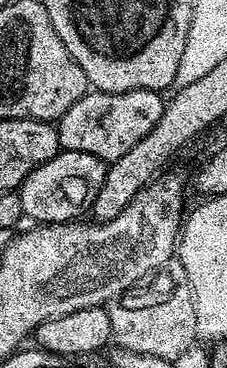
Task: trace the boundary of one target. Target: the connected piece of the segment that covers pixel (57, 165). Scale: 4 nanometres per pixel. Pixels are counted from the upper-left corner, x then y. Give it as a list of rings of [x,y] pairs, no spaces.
[[[67,150],[57,152],[54,158],[50,158],[42,166],[35,168],[19,186],[18,191],[25,217],[29,221],[32,219],[32,222],[39,222],[40,224],[66,224],[83,217],[80,215],[84,211],[87,213],[98,198],[99,190],[104,184],[105,169],[105,161],[99,160],[94,154]]]

